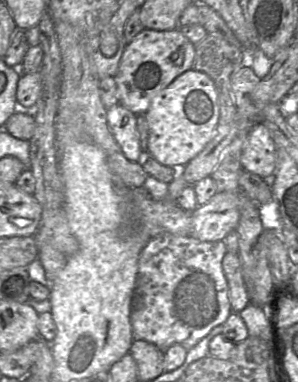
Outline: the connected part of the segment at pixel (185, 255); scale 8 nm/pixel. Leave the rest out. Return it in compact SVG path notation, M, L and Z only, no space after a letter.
M162 234L151 239L142 249L138 259L138 270L131 300L130 321L134 334L134 339L141 339L156 345L164 352L174 344L180 344L185 349L190 350L200 342L209 332L218 325L223 325L228 316L232 313L229 300L229 289L226 278L222 270L222 259L227 253L224 242L202 242L191 236L176 236L173 234Z

